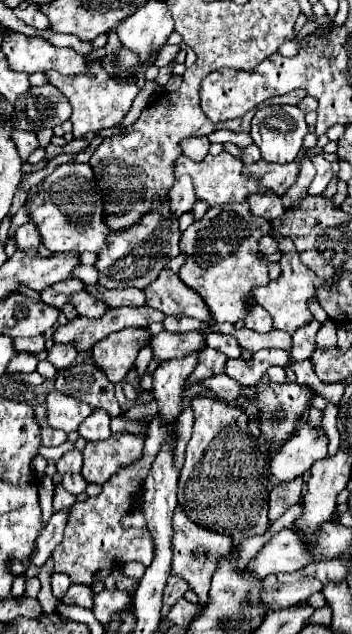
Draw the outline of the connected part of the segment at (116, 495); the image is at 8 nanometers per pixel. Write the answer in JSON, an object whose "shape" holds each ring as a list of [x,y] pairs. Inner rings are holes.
{"shape":[[[155,414],[147,438],[145,438],[145,448],[143,456],[129,464],[125,470],[119,470],[105,482],[103,492],[97,498],[89,498],[87,502],[75,502],[69,522],[65,526],[65,536],[63,542],[53,550],[53,562],[55,562],[55,572],[65,572],[71,582],[79,584],[91,584],[93,576],[101,568],[121,568],[125,562],[137,560],[149,566],[153,561],[154,544],[147,528],[125,528],[121,524],[123,516],[131,514],[137,508],[137,494],[141,490],[141,484],[145,482],[145,476],[149,474],[149,468],[153,460],[157,458],[165,438],[169,438],[169,428],[161,420],[161,414]]]}

